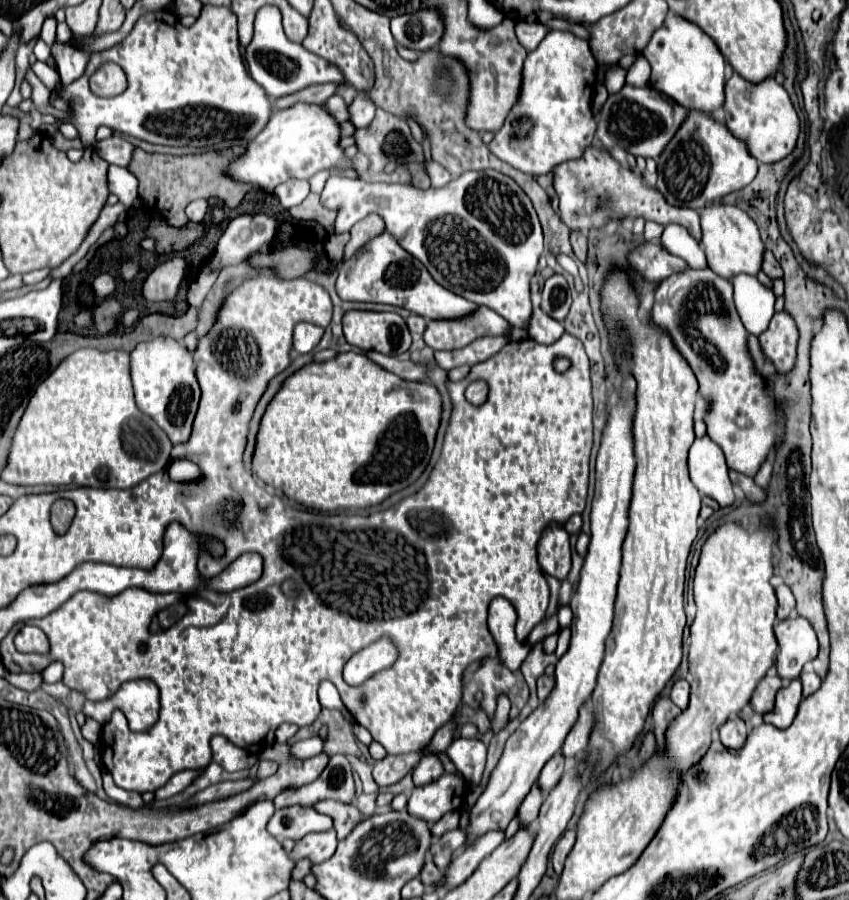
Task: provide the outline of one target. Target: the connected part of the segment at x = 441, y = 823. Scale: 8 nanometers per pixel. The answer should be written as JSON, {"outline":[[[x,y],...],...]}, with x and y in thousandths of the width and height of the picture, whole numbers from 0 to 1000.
{"outline":[[[529,901],[529,903],[524,903],[510,919],[508,919],[508,923],[510,923],[510,928],[515,928],[515,930],[519,930],[522,926],[527,926],[527,923],[534,923],[534,921],[541,921],[541,901]]]}

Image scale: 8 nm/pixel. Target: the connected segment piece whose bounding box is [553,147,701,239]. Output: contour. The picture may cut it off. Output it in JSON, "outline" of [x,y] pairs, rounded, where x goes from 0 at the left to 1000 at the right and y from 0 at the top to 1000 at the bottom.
{"outline":[[[694,163],[682,179],[668,179],[654,186],[651,192],[654,192],[651,206],[658,217],[658,241],[673,254],[694,257],[698,252],[713,252],[720,243],[755,239],[762,246],[771,246],[776,250],[788,250],[788,248],[804,250],[814,259],[814,263],[826,266],[826,250],[821,234],[788,228],[774,210],[757,208],[755,194],[734,188],[720,172],[706,166]]]}

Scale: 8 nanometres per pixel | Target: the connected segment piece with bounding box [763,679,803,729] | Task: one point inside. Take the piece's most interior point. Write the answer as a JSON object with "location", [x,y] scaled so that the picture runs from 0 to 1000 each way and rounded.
{"location":[927,778]}

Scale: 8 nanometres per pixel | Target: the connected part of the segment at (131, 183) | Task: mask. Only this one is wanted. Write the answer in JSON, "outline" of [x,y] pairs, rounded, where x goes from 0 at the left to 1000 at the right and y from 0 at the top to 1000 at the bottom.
{"outline":[[[128,183],[126,188],[126,201],[128,201],[128,212],[140,219],[140,223],[152,230],[157,221],[161,219],[161,199],[157,192],[152,192],[147,186]]]}

